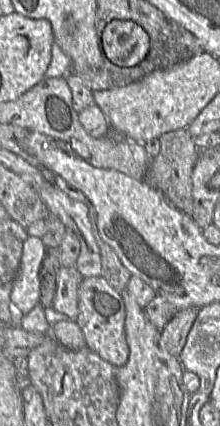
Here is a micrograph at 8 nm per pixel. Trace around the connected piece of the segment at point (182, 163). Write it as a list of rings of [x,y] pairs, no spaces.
[[[187,128],[164,133],[159,137],[160,152],[150,163],[153,166],[151,175],[157,180],[157,186],[174,207],[187,214],[193,210],[192,174],[200,157],[200,149],[196,147],[194,138]]]

